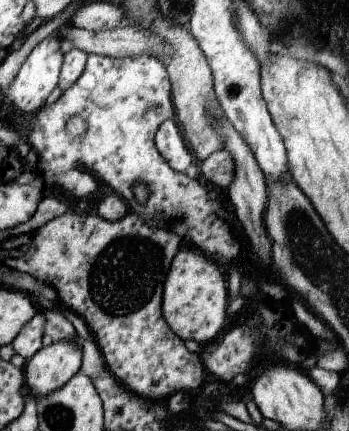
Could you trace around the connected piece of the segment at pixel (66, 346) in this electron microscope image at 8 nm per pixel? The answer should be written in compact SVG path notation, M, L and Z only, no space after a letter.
M76 338L43 346L24 365L25 391L34 398L64 386L82 366L82 346Z

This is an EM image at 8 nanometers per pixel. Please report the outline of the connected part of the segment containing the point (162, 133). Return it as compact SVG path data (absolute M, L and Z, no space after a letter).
M165 120L155 134L155 145L164 160L175 170L194 179L201 173L199 161L190 152L176 120Z

